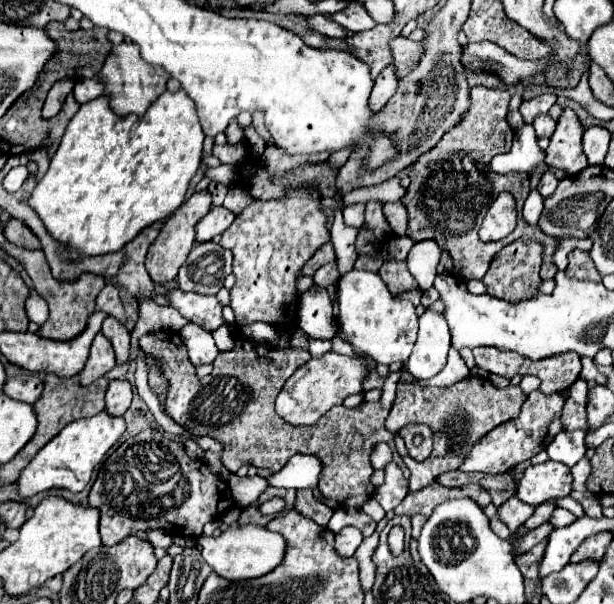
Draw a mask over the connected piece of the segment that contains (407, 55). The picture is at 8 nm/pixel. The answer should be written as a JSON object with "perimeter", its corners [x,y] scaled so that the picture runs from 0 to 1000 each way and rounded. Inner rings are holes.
{"perimeter":[[[648,60],[645,66],[635,70],[635,76],[638,76],[638,86],[642,86],[645,123],[651,129],[668,123],[681,109],[681,99],[687,96],[687,70],[674,70],[668,63]]]}

